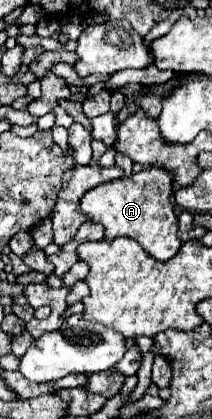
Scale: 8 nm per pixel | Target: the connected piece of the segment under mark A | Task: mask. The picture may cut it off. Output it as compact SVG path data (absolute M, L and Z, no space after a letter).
M150 166L140 170L128 178L104 182L90 192L80 202L80 210L92 220L104 226L106 240L114 240L118 236L134 238L152 258L156 260L170 260L182 246L178 240L178 216L170 202L174 192L174 172Z

